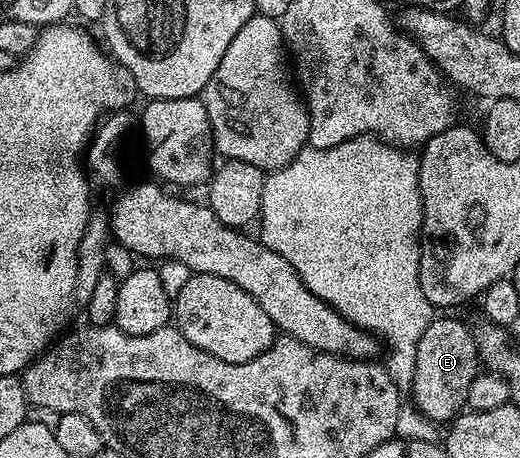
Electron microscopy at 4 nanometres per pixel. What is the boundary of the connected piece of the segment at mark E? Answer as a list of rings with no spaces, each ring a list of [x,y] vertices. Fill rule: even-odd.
[[[441,315],[423,331],[419,347],[415,351],[415,379],[411,394],[417,412],[434,423],[449,423],[466,408],[467,387],[479,372],[477,338],[474,330],[461,321]]]

